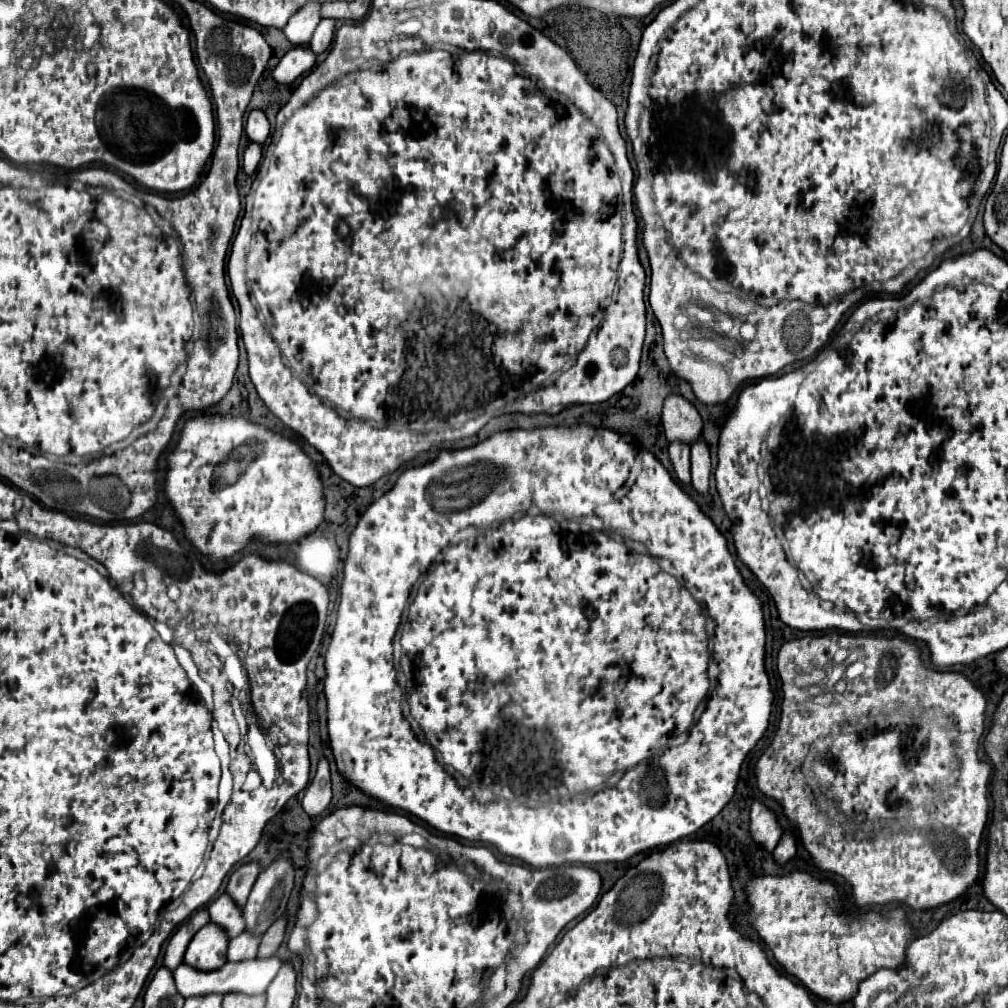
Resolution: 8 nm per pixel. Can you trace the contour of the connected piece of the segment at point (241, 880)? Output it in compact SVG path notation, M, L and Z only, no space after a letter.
M250 861L246 863L244 867L238 867L232 875L230 875L230 881L228 881L228 887L226 887L226 893L238 903L238 905L244 905L250 891L252 891L252 885L256 881L260 873L260 861Z

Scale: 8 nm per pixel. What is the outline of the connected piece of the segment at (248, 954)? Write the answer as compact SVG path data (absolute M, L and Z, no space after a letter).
M242 931L238 937L232 939L232 943L228 947L228 961L240 961L240 959L256 957L260 941L262 941L262 935L256 935L252 931Z

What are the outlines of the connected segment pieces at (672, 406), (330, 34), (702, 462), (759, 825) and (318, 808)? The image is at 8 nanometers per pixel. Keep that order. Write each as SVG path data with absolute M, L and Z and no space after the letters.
M672 393L664 399L662 425L668 441L692 443L702 431L702 417L688 399Z
M322 19L322 21L320 21L320 25L316 27L316 31L314 31L312 39L310 39L312 49L314 49L318 55L324 53L324 51L330 47L330 43L332 43L332 39L334 39L334 31L336 31L336 21L334 21L334 19Z
M698 437L692 443L692 485L698 493L708 493L708 479L710 479L710 449L704 437Z
M754 801L752 809L750 809L750 831L752 831L752 839L768 849L774 851L780 835L782 835L782 827L778 823L778 817L774 811L770 811L762 801Z
M320 759L316 777L312 783L306 787L302 807L310 817L318 817L322 811L328 809L332 799L332 789L330 789L330 767L326 759Z

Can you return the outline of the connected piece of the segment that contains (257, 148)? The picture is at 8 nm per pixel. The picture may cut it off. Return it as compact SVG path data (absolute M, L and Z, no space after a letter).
M250 143L248 149L244 151L244 171L248 175L252 175L258 167L260 159L262 159L262 145L260 143Z

